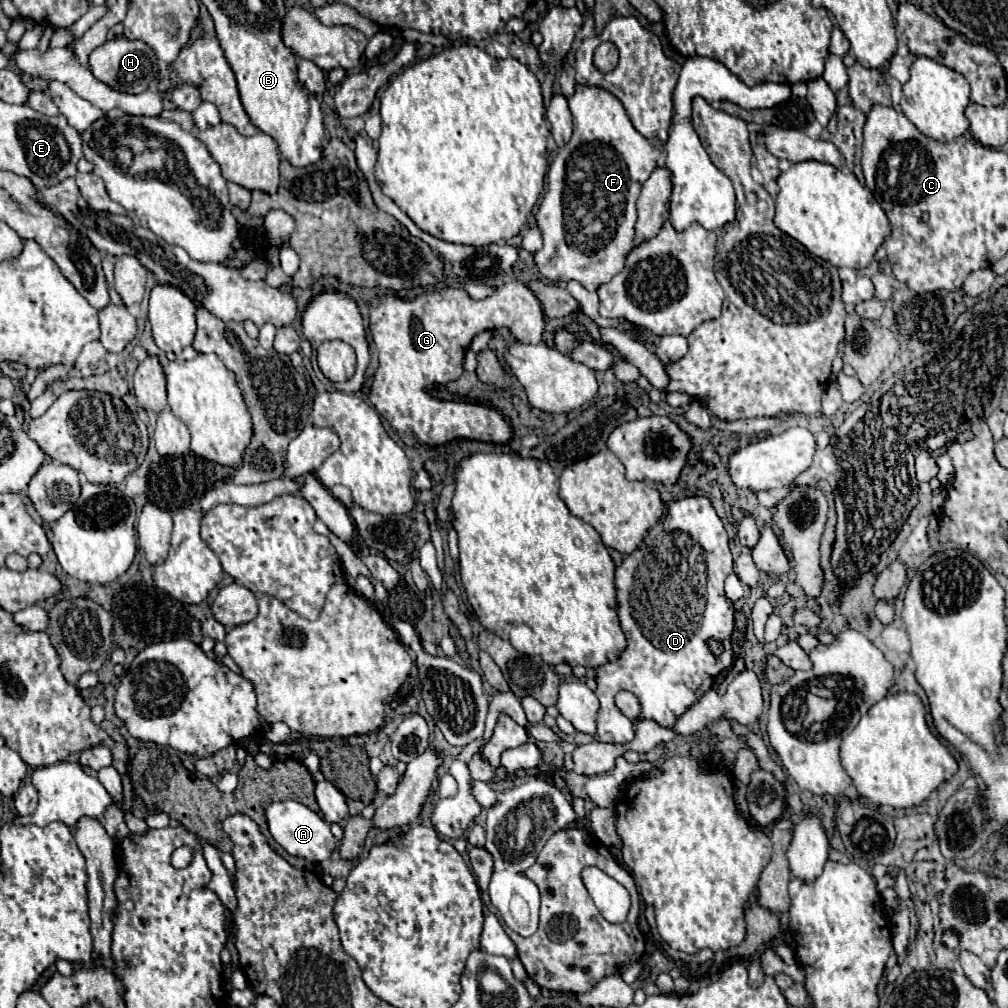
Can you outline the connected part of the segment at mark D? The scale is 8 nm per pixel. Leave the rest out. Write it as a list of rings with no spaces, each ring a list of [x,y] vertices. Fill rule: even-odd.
[[[682,498],[668,506],[666,516],[648,532],[644,542],[654,542],[654,550],[640,546],[628,554],[622,566],[616,568],[616,594],[618,594],[618,618],[622,632],[626,634],[626,650],[616,662],[596,668],[596,696],[600,710],[596,718],[596,740],[624,744],[634,738],[632,722],[616,708],[614,696],[620,690],[628,690],[638,696],[644,718],[656,718],[664,728],[672,728],[676,720],[712,688],[714,676],[732,664],[730,636],[734,628],[732,602],[724,596],[724,580],[732,574],[732,554],[728,548],[728,534],[722,520],[712,508],[708,498]],[[708,640],[722,642],[722,654],[712,654]]]

